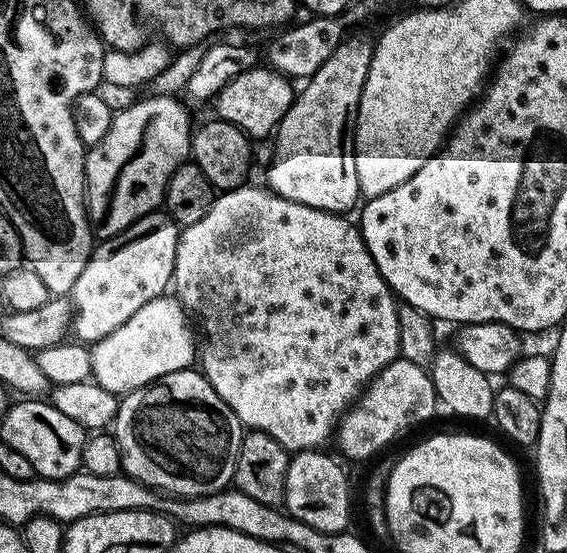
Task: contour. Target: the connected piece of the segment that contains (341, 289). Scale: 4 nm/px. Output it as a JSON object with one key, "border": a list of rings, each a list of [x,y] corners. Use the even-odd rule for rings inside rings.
{"border":[[[244,185],[216,194],[201,221],[183,227],[176,245],[176,263],[173,278],[173,295],[193,320],[198,331],[197,363],[209,385],[217,389],[217,397],[233,409],[244,428],[260,431],[277,441],[288,453],[313,451],[324,446],[323,442],[336,434],[340,418],[364,392],[364,388],[383,367],[389,365],[399,354],[399,307],[396,296],[381,277],[373,257],[363,240],[363,232],[346,214],[313,209],[297,201],[289,201],[266,186]]]}

